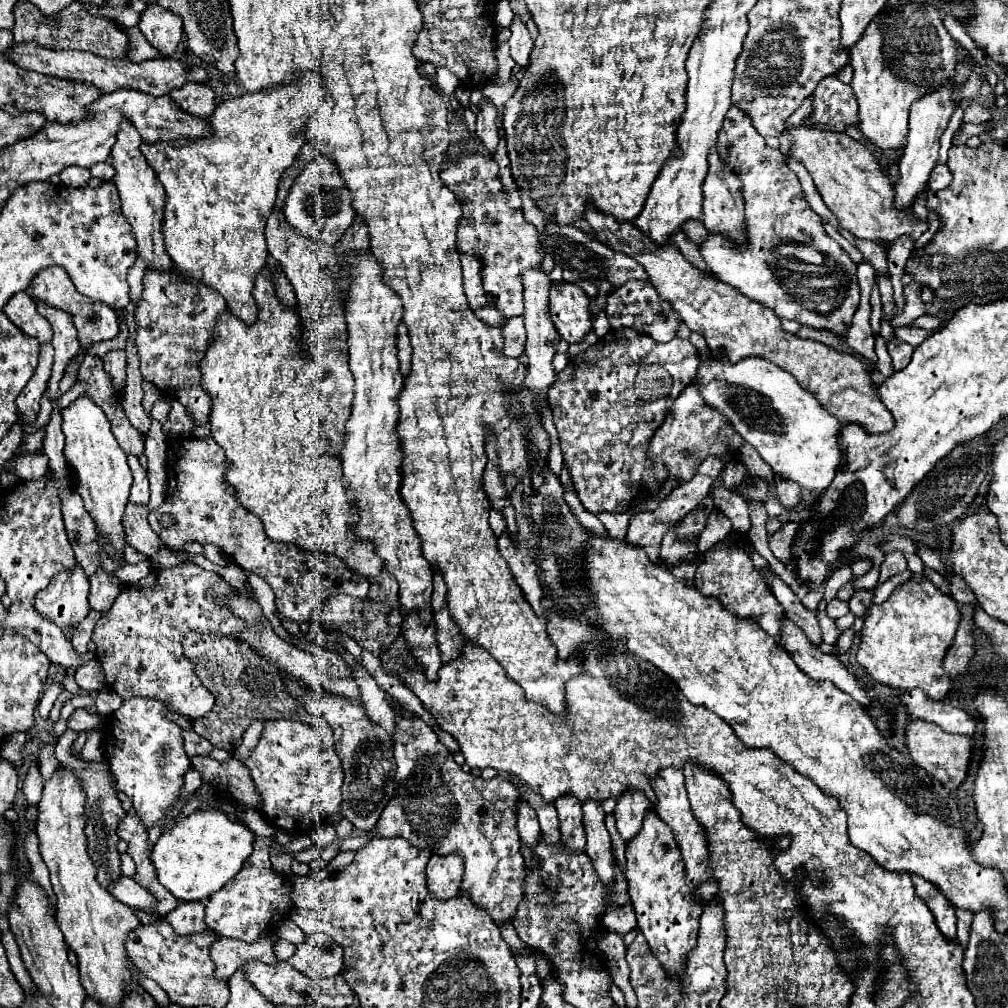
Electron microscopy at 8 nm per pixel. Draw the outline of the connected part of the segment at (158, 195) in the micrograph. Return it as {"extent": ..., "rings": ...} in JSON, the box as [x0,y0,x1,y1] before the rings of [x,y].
{"extent":[111,121,173,271],"rings":[[[123,121],[121,129],[117,133],[117,143],[111,149],[111,161],[115,167],[113,183],[119,189],[123,213],[129,219],[129,223],[133,225],[133,235],[137,239],[139,257],[145,259],[147,267],[169,271],[173,267],[173,261],[169,259],[169,255],[165,251],[165,241],[163,241],[163,231],[161,231],[163,211],[165,211],[165,189],[157,181],[157,175],[147,165],[145,157],[141,157],[141,151],[139,151],[141,143],[143,141],[141,141],[141,135],[137,133],[137,129],[133,129],[133,125],[129,125],[129,121]]]}

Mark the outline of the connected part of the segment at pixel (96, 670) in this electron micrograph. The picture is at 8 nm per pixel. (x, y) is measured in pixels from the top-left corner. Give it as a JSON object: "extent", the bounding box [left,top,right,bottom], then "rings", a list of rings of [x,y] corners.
{"extent":[75,659,105,693],"rings":[[[95,659],[89,661],[89,665],[83,665],[83,669],[77,669],[75,681],[81,689],[91,693],[105,689],[105,677],[101,677],[101,665]]]}

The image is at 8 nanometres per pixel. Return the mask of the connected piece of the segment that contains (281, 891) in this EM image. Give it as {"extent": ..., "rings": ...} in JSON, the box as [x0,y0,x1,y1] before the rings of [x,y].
{"extent":[205,837,293,943],"rings":[[[255,837],[255,851],[245,861],[243,869],[229,879],[223,889],[215,891],[209,897],[209,903],[205,907],[205,925],[209,925],[211,931],[215,931],[221,937],[233,937],[241,939],[245,943],[253,943],[259,939],[261,931],[267,929],[269,923],[281,921],[287,917],[287,905],[293,907],[291,897],[291,881],[279,873],[273,871],[269,861],[269,843],[267,837]]]}

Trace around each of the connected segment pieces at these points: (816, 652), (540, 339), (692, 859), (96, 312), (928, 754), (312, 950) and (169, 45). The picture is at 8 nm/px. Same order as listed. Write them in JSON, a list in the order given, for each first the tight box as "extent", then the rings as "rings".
[{"extent":[779,619,871,709],"rings":[[[783,619],[781,627],[781,639],[779,643],[791,653],[797,667],[807,673],[813,679],[829,679],[833,681],[841,691],[849,693],[857,703],[861,703],[865,709],[871,707],[871,697],[865,693],[865,689],[857,683],[857,679],[847,671],[847,667],[837,659],[837,655],[823,653],[817,645],[813,645],[807,635],[793,625],[789,619]]]},{"extent":[521,269,561,423],"rings":[[[527,269],[521,273],[523,289],[525,289],[525,329],[527,329],[527,341],[525,341],[525,357],[529,361],[527,365],[527,377],[525,377],[525,389],[533,393],[531,403],[535,409],[535,415],[539,423],[543,423],[543,403],[549,403],[549,387],[557,381],[557,371],[553,367],[553,357],[557,353],[557,345],[561,341],[561,335],[557,333],[555,325],[549,321],[549,289],[551,289],[551,279],[541,271],[541,269]]]},{"extent":[651,767,709,881],"rings":[[[665,767],[661,769],[661,773],[657,773],[651,779],[653,791],[655,791],[655,799],[657,799],[657,815],[673,829],[673,835],[681,847],[681,855],[685,861],[685,869],[687,869],[687,877],[689,881],[705,881],[709,879],[709,849],[707,849],[707,837],[705,837],[705,829],[703,825],[693,817],[693,809],[691,803],[687,799],[687,791],[685,791],[685,781],[683,781],[683,771],[675,769],[675,767]]]},{"extent":[31,267,119,355],"rings":[[[47,267],[43,269],[31,283],[31,295],[35,299],[41,299],[45,303],[49,303],[51,307],[55,309],[63,309],[67,311],[71,317],[73,317],[73,325],[77,329],[77,337],[79,337],[79,343],[81,343],[81,349],[77,355],[81,353],[87,353],[89,345],[93,343],[99,343],[99,341],[109,341],[113,339],[117,333],[119,333],[119,325],[117,325],[117,313],[113,315],[113,309],[101,301],[93,301],[85,295],[81,295],[71,277],[67,275],[67,271],[63,267]]]},{"extent":[907,719,975,789],"rings":[[[915,719],[907,727],[907,747],[909,747],[913,761],[919,767],[923,767],[927,773],[931,773],[947,789],[957,789],[967,777],[967,767],[969,767],[975,743],[967,735],[951,735],[951,733],[945,733],[939,725]]]},{"extent":[287,933,341,981],"rings":[[[313,933],[297,945],[295,953],[287,961],[313,981],[321,981],[341,973],[341,947],[329,941],[323,933]]]},{"extent":[137,5,183,57],"rings":[[[147,5],[145,11],[141,13],[137,27],[145,35],[145,39],[155,49],[161,51],[163,57],[173,55],[177,49],[177,43],[183,37],[181,17],[159,5]]]}]

